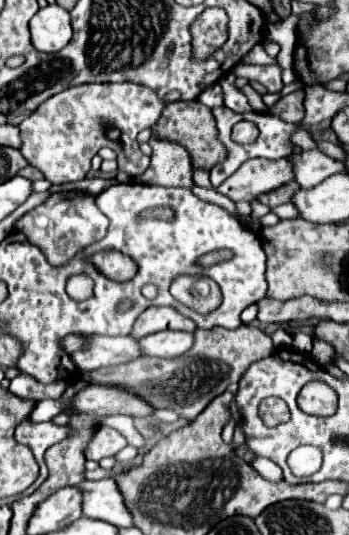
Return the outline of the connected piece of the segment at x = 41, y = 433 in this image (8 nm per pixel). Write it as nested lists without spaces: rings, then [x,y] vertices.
[[[24,419],[18,427],[16,427],[16,441],[18,443],[24,443],[32,449],[32,453],[36,455],[36,461],[40,465],[40,475],[38,479],[20,495],[32,495],[46,479],[48,475],[48,469],[46,469],[46,463],[44,463],[44,451],[50,447],[50,445],[56,445],[60,441],[64,441],[68,435],[72,433],[70,427],[62,427],[62,425],[56,425],[52,421],[46,421],[46,423],[34,423],[30,419]]]

